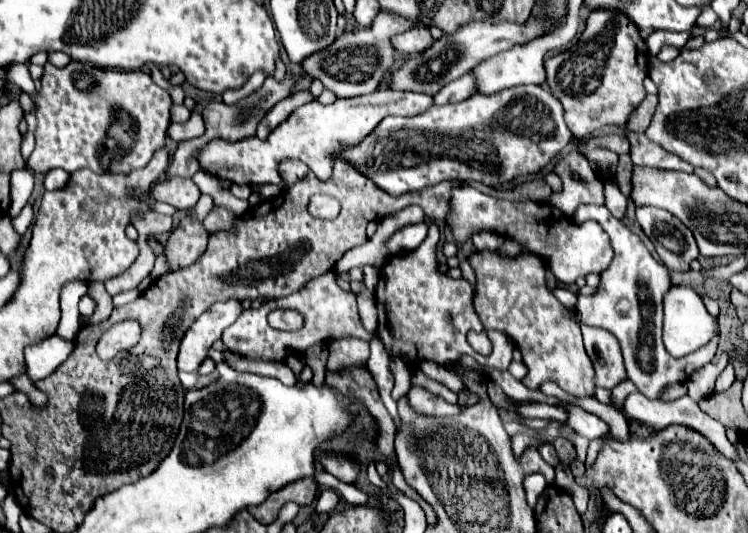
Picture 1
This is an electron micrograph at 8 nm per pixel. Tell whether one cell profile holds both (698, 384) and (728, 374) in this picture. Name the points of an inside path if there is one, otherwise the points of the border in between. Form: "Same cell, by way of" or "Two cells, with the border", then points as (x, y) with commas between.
Two cells, with the border (714, 393), (715, 383), (718, 379), (718, 376), (720, 376), (720, 374), (724, 371), (724, 368), (726, 368), (726, 366), (731, 362)

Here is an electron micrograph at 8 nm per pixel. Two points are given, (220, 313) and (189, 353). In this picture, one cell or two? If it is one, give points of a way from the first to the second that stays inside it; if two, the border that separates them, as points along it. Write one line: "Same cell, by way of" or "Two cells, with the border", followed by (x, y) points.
Same cell, by way of (202, 332)

